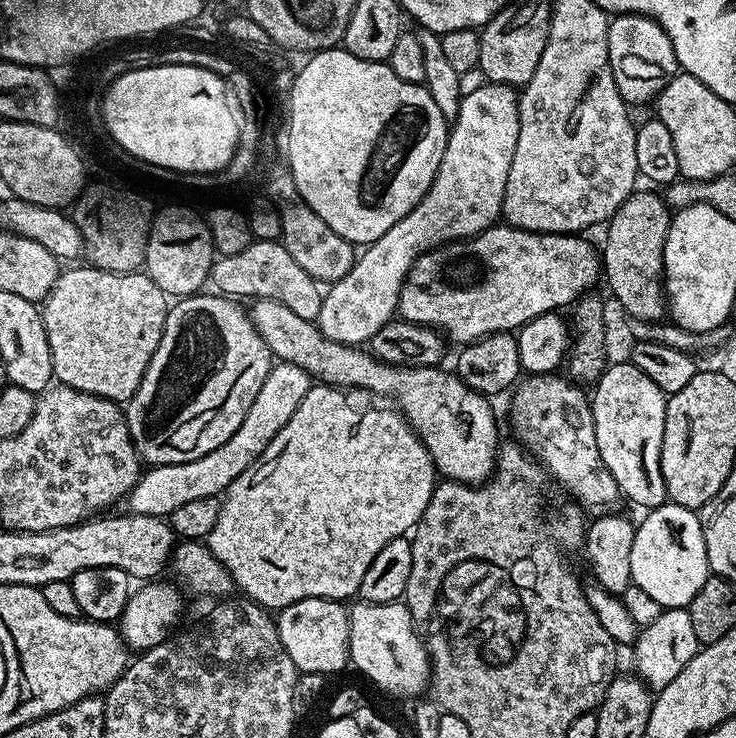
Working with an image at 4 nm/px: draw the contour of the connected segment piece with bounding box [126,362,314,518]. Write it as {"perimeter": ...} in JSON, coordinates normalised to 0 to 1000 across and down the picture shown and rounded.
{"perimeter":[[[371,492],[367,507],[361,507],[361,518],[356,518],[356,528],[351,528],[351,539],[345,539],[340,556],[334,556],[334,566],[329,566],[329,577],[323,577],[323,583],[318,583],[318,588],[313,588],[313,593],[307,593],[296,610],[285,610],[285,615],[274,615],[274,621],[264,621],[264,626],[202,633],[173,669],[173,692],[228,702],[253,680],[287,672],[303,673],[313,653],[318,653],[329,637],[338,634],[359,614],[361,604],[378,593],[378,583],[383,583],[383,577],[399,566],[399,556],[410,550],[410,539],[425,519],[425,511],[413,504],[410,496]]]}

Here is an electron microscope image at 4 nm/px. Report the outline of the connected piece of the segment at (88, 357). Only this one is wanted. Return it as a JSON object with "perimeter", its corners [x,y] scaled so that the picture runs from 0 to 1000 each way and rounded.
{"perimeter":[[[92,360],[82,370],[82,375],[73,382],[68,398],[57,409],[57,421],[60,424],[60,440],[63,442],[63,458],[68,458],[68,485],[71,486],[71,508],[77,516],[101,528],[111,528],[117,534],[137,537],[145,542],[159,545],[173,545],[188,528],[193,512],[198,507],[198,496],[204,496],[204,485],[209,485],[209,474],[215,474],[215,463],[220,458],[220,447],[226,442],[228,419],[231,416],[230,402],[223,400],[209,381],[194,367],[182,369],[140,369],[137,363],[113,360]]]}

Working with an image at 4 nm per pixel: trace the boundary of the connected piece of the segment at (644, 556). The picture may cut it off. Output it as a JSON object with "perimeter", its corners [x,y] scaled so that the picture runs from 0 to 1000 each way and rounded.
{"perimeter":[[[904,680],[876,699],[880,701],[864,710],[861,734],[856,740],[859,791],[883,805],[901,825],[933,824],[965,779],[950,698],[932,686]]]}

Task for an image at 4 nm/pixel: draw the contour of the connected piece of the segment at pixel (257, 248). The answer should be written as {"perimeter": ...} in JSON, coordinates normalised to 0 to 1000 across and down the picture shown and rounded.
{"perimeter":[[[344,325],[334,339],[323,344],[295,346],[288,355],[285,385],[298,400],[311,404],[367,404],[372,409],[383,409],[405,431],[429,436],[438,420],[438,390],[432,381],[394,346],[394,339],[380,325]]]}

